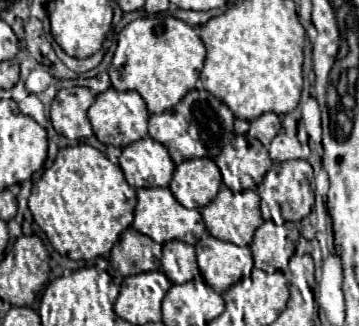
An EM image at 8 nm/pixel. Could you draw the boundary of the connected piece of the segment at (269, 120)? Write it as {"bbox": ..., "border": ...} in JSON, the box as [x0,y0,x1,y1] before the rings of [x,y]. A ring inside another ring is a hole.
{"bbox":[248,112,280,146],"border":[[[272,112],[268,114],[262,114],[260,118],[252,120],[250,122],[250,130],[248,130],[248,136],[252,138],[258,138],[264,146],[270,146],[272,138],[280,132],[280,118]]]}

